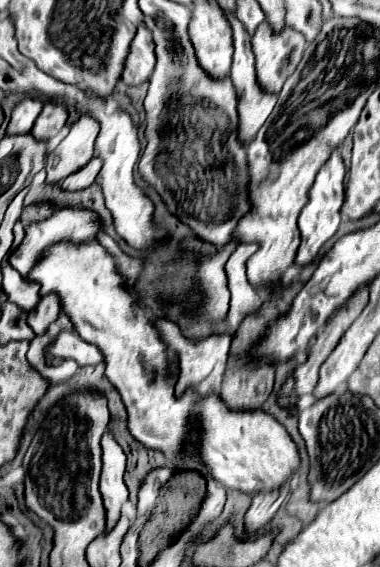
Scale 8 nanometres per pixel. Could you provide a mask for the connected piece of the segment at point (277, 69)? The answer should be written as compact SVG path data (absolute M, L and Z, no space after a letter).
M262 22L252 38L252 52L256 58L256 80L268 94L278 94L286 78L296 70L306 40L298 32L284 28L282 36L270 36L270 28Z

